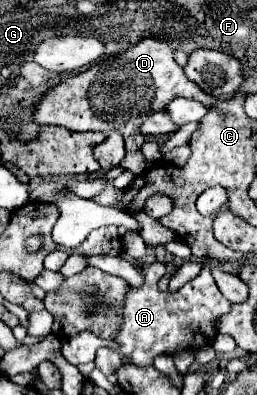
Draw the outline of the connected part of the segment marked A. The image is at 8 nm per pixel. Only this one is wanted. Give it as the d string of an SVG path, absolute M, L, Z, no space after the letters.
M151 263L143 275L143 285L129 287L123 303L123 319L119 333L115 335L117 349L103 347L97 351L95 365L103 375L113 375L123 365L151 367L153 359L159 355L179 355L185 351L197 351L203 341L203 329L217 327L217 321L231 311L231 301L227 301L217 289L211 269L205 265L201 275L177 291L159 291L159 281L165 275L165 263Z

